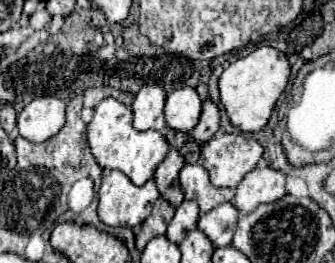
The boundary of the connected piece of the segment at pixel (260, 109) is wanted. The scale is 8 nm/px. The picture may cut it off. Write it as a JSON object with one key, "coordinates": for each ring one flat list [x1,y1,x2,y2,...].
{"coordinates":[[270,46,256,48,248,56,232,62,218,80,220,100,226,108,230,124,244,134,262,130,272,114,276,100,280,98,280,94,284,92,288,84,288,76,290,76,290,64,288,64,286,54]]}

